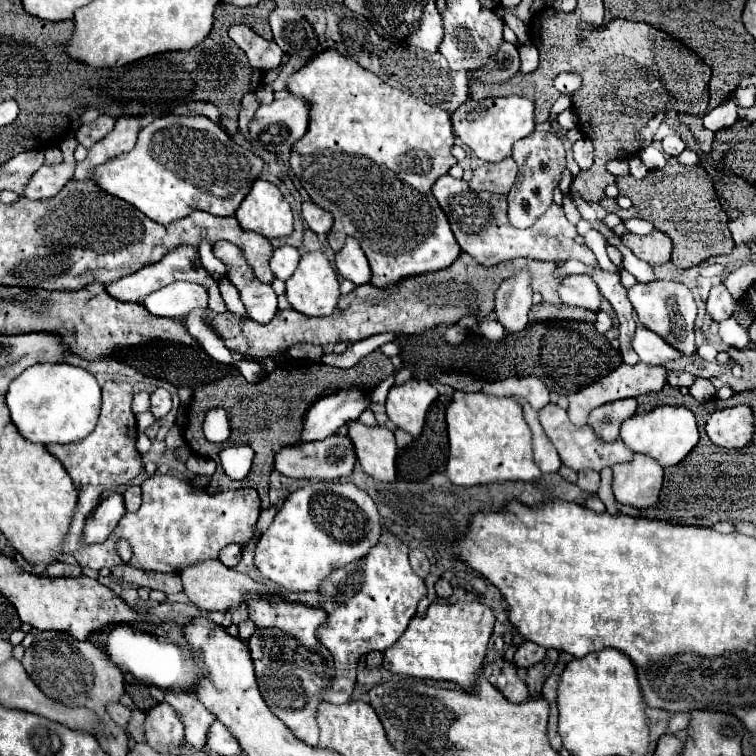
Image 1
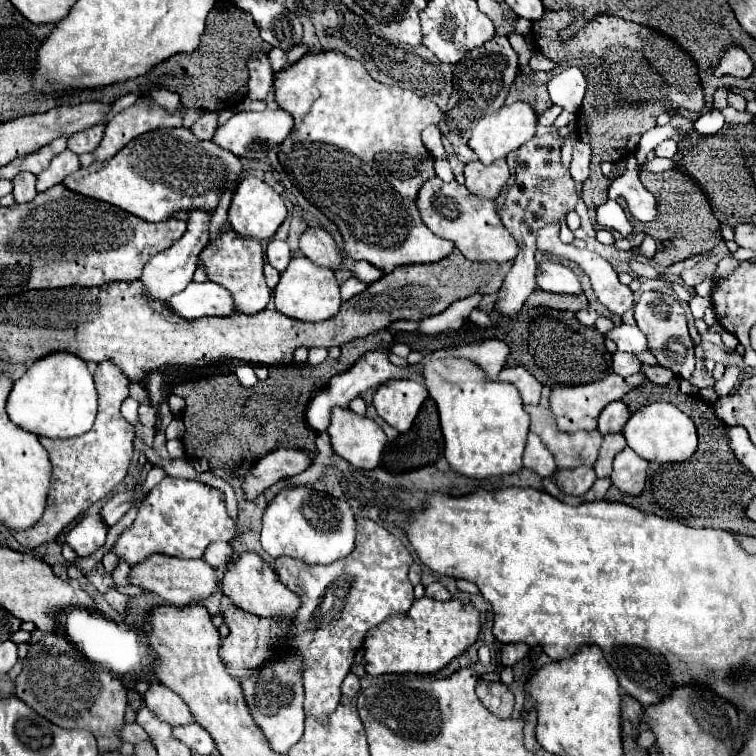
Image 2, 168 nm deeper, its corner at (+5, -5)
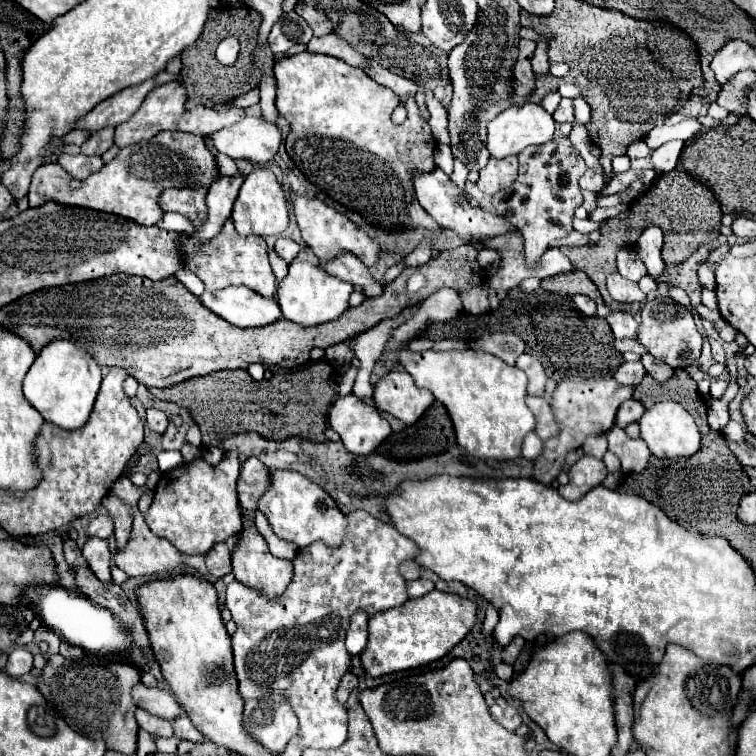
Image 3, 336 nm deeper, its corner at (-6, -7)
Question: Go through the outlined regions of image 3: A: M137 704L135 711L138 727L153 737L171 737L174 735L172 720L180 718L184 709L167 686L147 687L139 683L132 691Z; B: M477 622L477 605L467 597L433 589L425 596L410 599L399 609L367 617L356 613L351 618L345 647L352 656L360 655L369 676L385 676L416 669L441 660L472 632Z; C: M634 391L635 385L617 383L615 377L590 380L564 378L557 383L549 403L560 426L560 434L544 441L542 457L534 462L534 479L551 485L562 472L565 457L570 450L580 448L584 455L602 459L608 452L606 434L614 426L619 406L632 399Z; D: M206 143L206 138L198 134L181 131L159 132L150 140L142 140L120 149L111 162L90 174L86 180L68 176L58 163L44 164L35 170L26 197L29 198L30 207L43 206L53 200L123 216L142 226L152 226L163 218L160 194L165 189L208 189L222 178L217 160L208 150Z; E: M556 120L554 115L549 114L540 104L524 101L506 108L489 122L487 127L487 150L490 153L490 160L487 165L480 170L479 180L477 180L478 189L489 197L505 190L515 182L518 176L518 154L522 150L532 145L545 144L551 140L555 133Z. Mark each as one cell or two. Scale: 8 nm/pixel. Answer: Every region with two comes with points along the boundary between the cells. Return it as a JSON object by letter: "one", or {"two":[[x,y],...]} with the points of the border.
{"A":{"two":[[137,707],[142,707],[170,721]]},"B":{"two":[[368,617],[367,642],[360,655]]},"C":{"two":[[605,435],[590,434],[580,447]]},"D":"one","E":{"two":[[517,155],[503,157],[490,158]]}}

